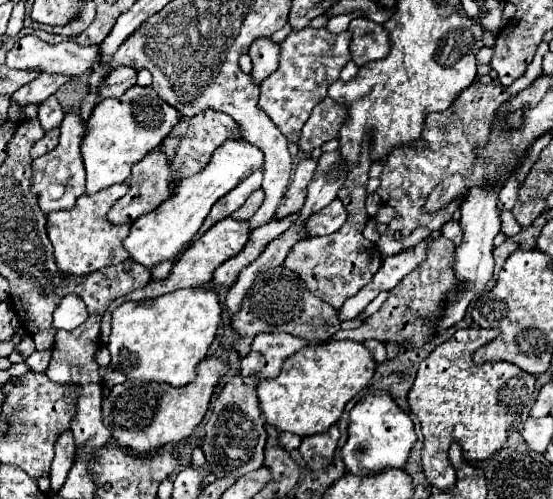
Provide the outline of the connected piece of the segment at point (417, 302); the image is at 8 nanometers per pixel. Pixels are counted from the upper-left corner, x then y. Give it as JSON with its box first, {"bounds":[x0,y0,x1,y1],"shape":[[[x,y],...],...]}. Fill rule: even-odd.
{"bounds":[333,236,455,348],"shape":[[[443,236],[431,242],[425,262],[421,262],[413,272],[409,272],[391,292],[385,304],[369,316],[359,328],[355,330],[339,330],[333,338],[335,340],[355,340],[365,342],[369,338],[381,342],[397,342],[405,344],[407,348],[419,348],[429,342],[437,318],[441,316],[441,300],[455,288],[455,274],[453,274],[453,254],[455,244]]]}

